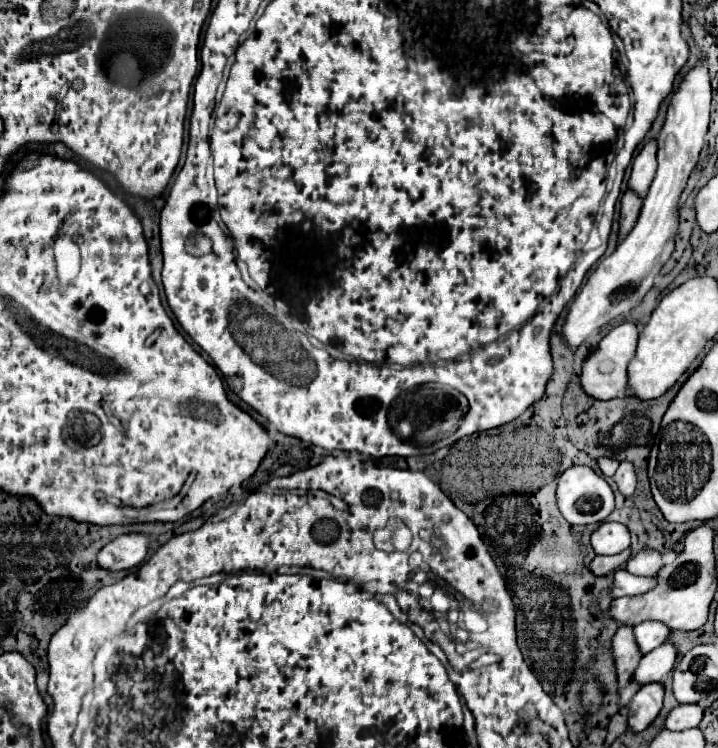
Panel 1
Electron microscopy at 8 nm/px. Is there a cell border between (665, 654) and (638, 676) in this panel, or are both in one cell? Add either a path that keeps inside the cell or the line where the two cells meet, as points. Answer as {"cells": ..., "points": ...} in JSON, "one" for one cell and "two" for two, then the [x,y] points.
{"cells":"one","points":[[654,669]]}

